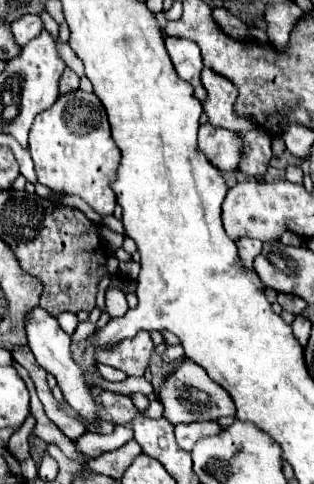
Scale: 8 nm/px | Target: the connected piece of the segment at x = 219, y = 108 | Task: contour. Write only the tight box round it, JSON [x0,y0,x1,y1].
[202,68,258,132]

